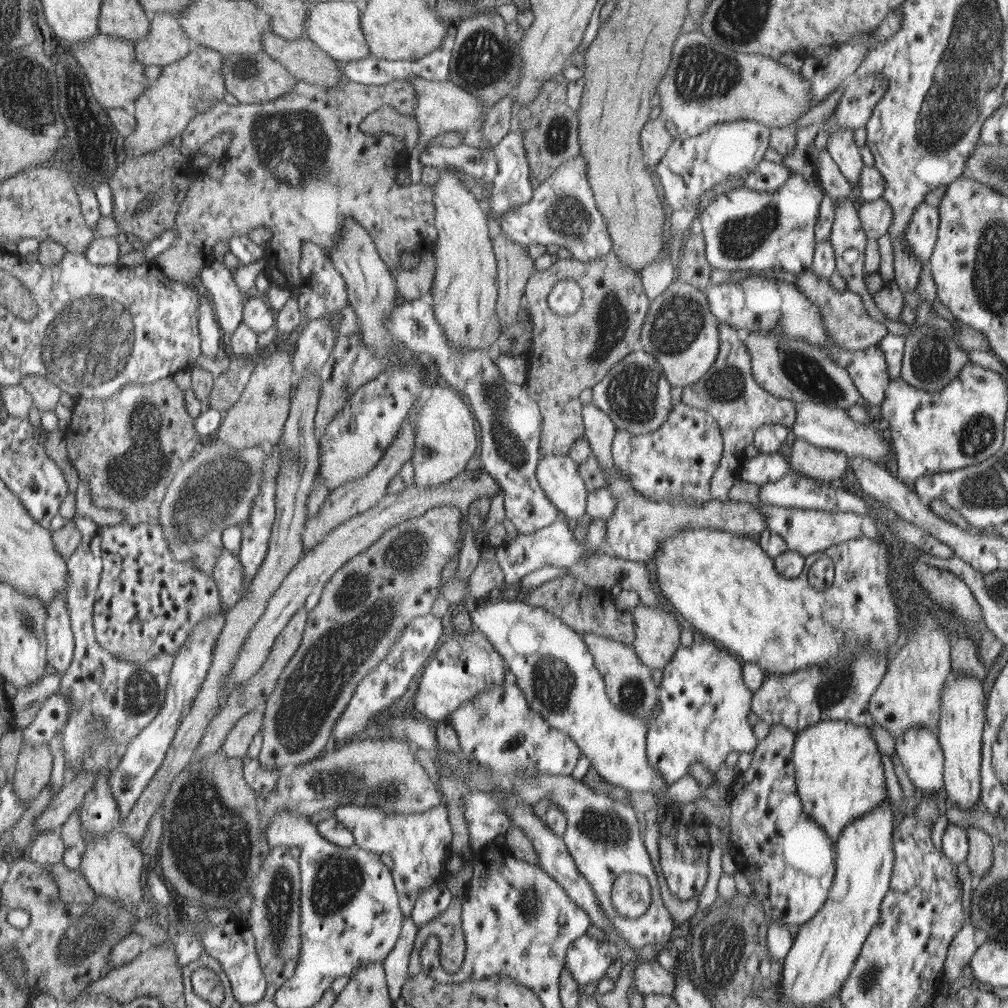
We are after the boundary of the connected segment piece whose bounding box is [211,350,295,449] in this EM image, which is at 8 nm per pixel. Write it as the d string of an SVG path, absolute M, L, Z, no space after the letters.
M274 351L264 357L264 360L255 366L248 385L244 388L241 397L226 411L224 411L220 428L211 437L212 441L232 443L236 449L245 449L266 443L277 444L283 436L283 430L290 416L291 391L294 382L292 378L293 356L290 352Z

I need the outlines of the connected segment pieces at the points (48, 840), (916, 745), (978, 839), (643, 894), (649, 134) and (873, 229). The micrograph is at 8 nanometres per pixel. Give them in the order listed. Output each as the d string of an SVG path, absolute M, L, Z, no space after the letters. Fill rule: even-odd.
M58 830L37 833L27 850L27 858L34 863L45 866L56 864L63 860L65 847Z
M922 726L908 728L908 732L896 740L896 754L902 762L904 770L912 784L926 795L938 794L944 785L943 768L944 754L940 747L935 731Z
M970 829L967 831L967 835L969 852L965 863L973 875L973 880L978 881L982 875L988 874L988 870L992 868L992 837L982 829Z
M622 873L611 890L615 911L622 917L635 919L647 912L651 904L651 883L641 874Z
M662 117L648 120L639 136L645 162L653 168L660 162L672 144L672 136L666 132L664 121L665 119Z
M882 197L863 202L858 214L868 240L878 240L888 233L893 221L892 207Z

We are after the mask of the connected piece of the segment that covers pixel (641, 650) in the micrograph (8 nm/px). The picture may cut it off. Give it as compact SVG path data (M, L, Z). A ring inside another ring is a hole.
M640 603L632 612L635 639L633 648L642 664L662 669L679 650L680 629L674 615L658 606Z

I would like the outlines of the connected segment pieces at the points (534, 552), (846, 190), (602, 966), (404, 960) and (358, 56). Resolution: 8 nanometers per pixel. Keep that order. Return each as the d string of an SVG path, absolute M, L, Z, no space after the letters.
M562 519L550 524L550 526L541 528L532 534L518 533L516 538L509 543L507 541L496 545L495 560L501 566L507 580L510 584L520 582L527 574L544 568L545 566L555 566L556 568L571 567L577 563L584 555L591 555L594 551L600 551L604 537L607 537L608 521L596 519L590 522L587 530L587 540L578 542L568 527L568 522Z
M826 149L819 152L817 159L819 160L819 182L821 182L823 190L833 200L833 204L837 200L853 199L857 196Z
M584 934L568 948L565 968L573 974L578 986L584 986L604 977L613 961L614 954L609 943L594 940Z
M404 917L402 922L402 934L396 941L392 951L383 960L387 968L388 988L391 990L391 998L401 997L401 990L406 978L408 978L409 956L418 930L412 917Z
M326 1L308 5L304 30L306 36L332 58L340 61L359 61L372 56L360 20L361 14L353 2Z

